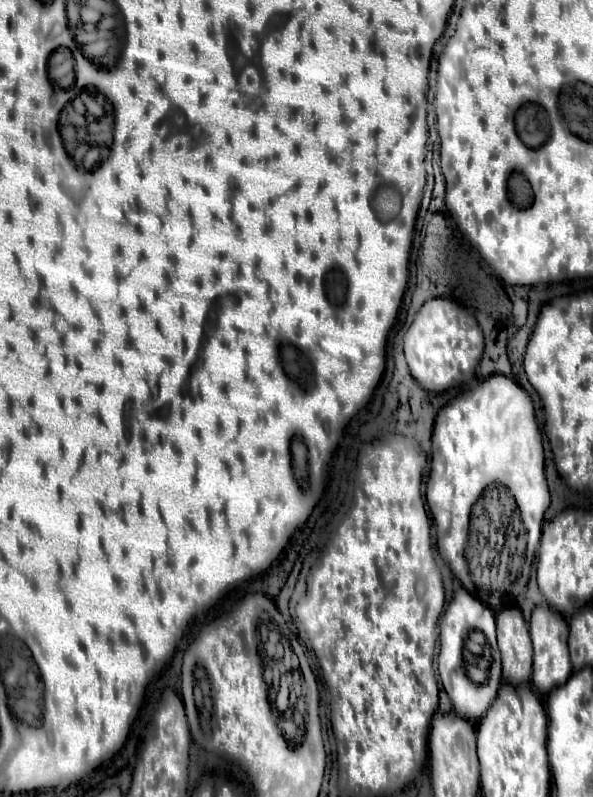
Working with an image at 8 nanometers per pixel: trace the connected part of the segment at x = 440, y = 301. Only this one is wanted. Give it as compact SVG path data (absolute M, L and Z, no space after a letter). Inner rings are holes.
M433 297L423 303L403 341L411 375L423 389L435 393L459 383L469 383L483 353L483 331L475 317L445 297Z

